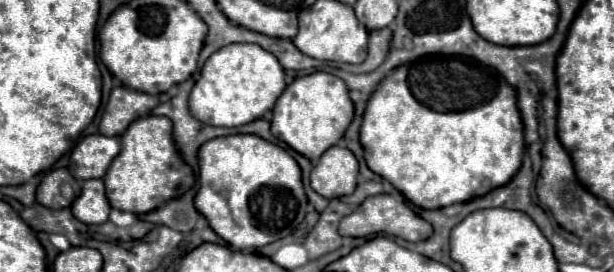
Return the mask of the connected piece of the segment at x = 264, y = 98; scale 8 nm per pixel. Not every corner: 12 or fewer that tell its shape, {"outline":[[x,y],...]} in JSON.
{"outline":[[231,43],[203,65],[189,111],[239,127],[271,111],[285,71]]}

